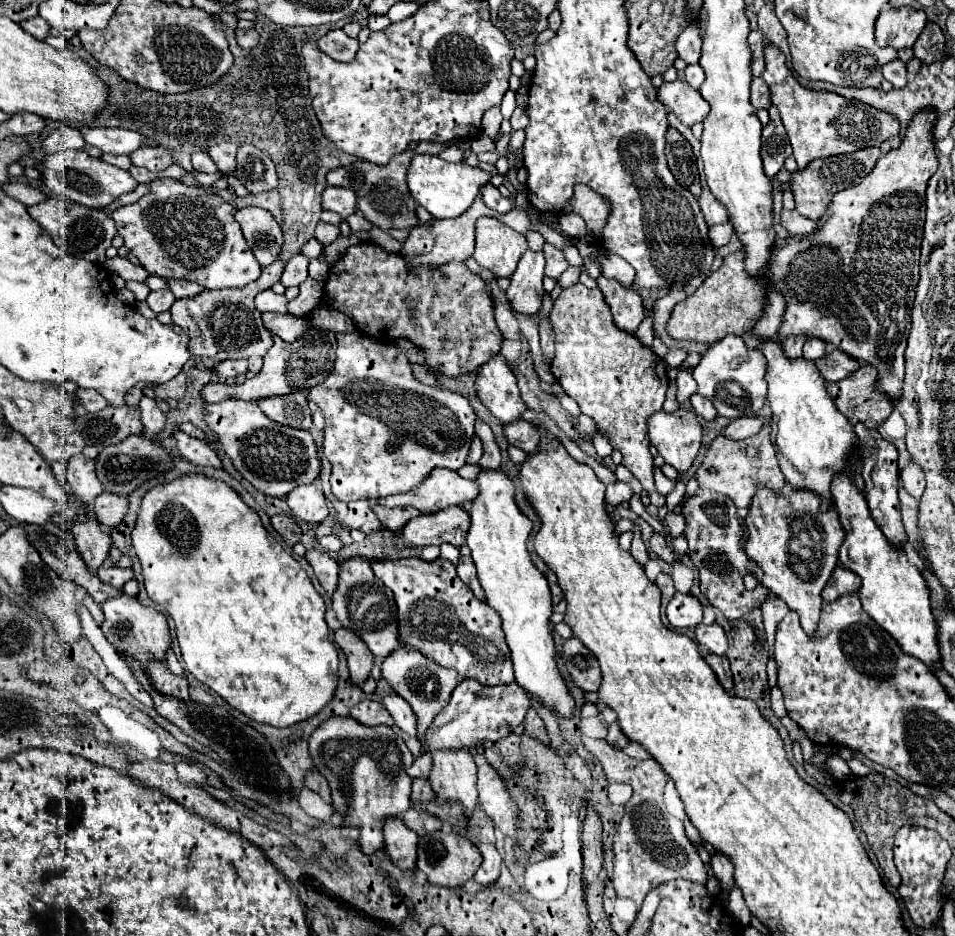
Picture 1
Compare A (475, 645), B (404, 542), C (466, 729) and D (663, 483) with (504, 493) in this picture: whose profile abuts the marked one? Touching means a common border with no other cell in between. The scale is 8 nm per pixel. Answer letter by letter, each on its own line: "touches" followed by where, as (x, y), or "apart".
A: touches (504, 638)
B: touches (469, 524)
C: touches (522, 687)
D: apart

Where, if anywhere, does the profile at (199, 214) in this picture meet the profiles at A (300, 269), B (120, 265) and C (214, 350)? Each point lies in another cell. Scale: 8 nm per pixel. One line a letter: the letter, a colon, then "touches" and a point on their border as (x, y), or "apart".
A: apart
B: touches (144, 268)
C: touches (237, 286)

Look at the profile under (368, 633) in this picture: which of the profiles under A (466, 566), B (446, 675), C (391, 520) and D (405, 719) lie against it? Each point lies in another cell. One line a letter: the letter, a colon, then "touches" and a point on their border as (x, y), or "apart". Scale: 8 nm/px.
A: apart
B: touches (392, 652)
C: apart
D: apart

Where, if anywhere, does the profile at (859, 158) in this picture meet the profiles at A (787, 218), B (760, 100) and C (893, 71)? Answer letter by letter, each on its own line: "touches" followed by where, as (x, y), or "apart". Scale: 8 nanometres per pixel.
A: touches (804, 215)
B: apart
C: apart

